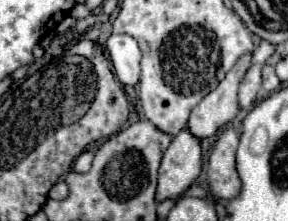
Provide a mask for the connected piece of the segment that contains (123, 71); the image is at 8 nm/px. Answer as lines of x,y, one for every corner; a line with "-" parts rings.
111,34
107,46
119,82
125,86
137,86
141,78
141,50
137,40
127,34

